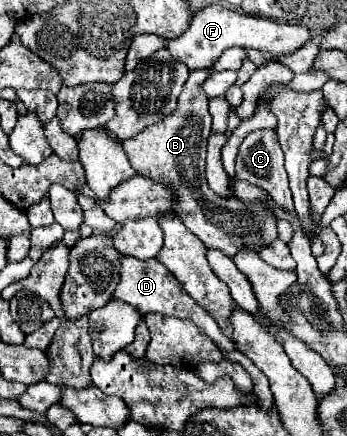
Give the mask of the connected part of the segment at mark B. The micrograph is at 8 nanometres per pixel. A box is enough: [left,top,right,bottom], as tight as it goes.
[123,69,277,257]

